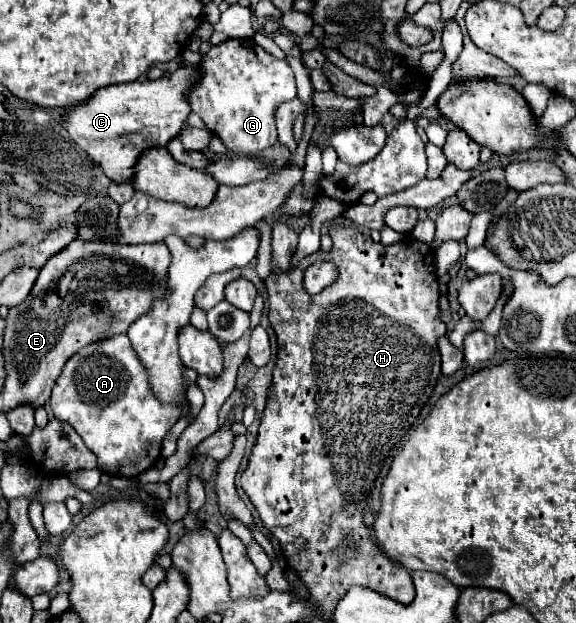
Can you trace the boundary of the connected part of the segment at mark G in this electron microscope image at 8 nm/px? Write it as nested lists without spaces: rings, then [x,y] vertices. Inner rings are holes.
[[[253,38],[225,40],[203,54],[195,84],[189,86],[191,110],[205,126],[223,140],[227,150],[241,156],[255,156],[273,146],[277,136],[275,112],[281,102],[297,96],[297,84],[287,60],[271,58]]]

